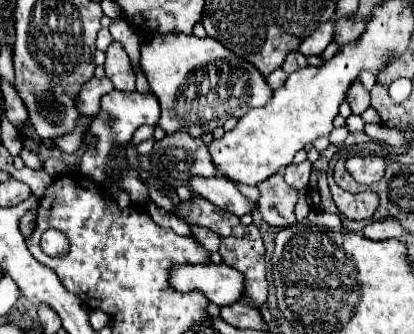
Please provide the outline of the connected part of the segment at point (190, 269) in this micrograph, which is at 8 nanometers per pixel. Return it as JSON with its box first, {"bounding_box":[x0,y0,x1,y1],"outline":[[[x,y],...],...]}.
{"bounding_box":[169,264,243,306],"outline":[[[181,264],[169,274],[169,286],[177,292],[201,290],[217,306],[233,304],[243,296],[243,276],[227,264]]]}

